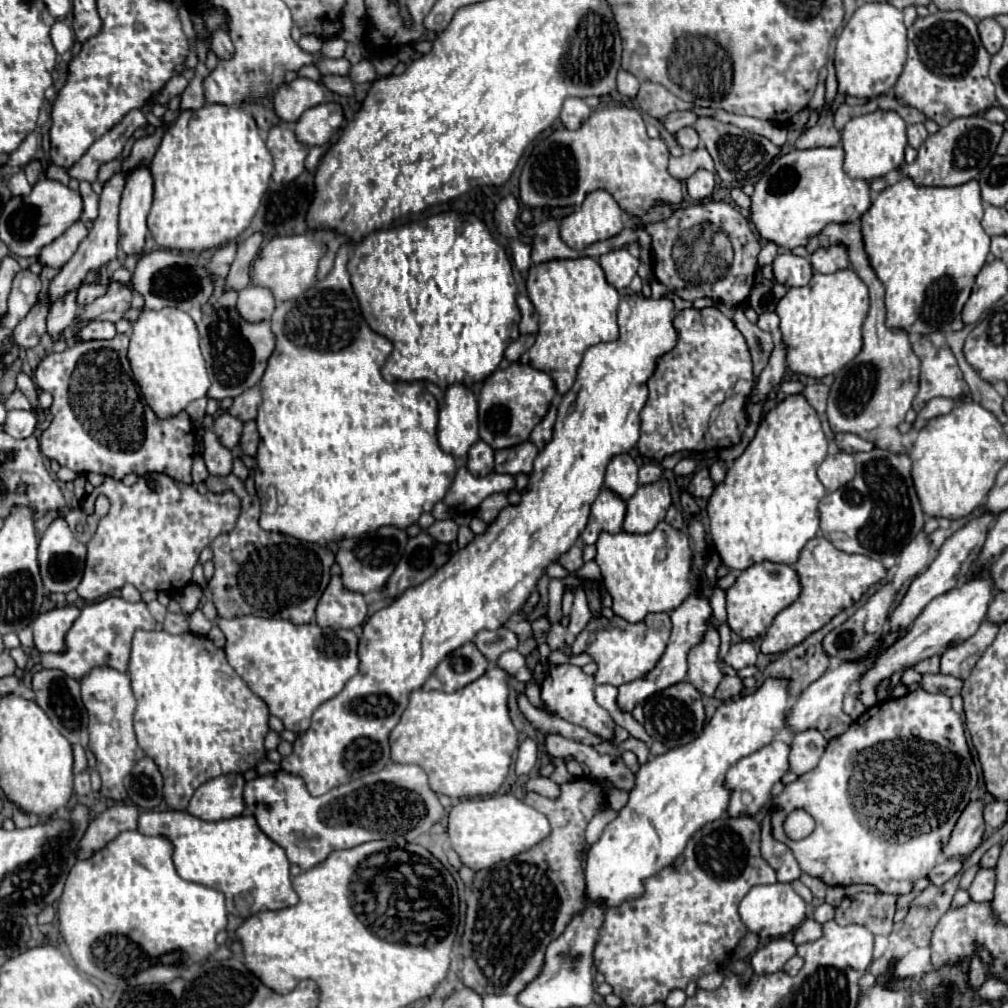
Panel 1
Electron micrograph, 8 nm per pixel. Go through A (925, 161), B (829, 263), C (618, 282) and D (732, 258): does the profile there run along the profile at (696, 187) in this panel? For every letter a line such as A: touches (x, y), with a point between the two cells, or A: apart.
A: apart
B: apart
C: apart
D: touches (701, 200)

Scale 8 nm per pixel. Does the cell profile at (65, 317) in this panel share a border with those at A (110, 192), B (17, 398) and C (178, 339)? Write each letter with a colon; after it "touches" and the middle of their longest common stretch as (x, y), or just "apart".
A: touches (65, 294)
B: apart
C: apart

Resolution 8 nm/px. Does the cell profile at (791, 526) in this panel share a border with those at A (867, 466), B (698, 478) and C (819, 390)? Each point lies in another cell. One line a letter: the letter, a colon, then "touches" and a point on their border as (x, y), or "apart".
A: touches (817, 513)
B: touches (711, 494)
C: touches (811, 406)

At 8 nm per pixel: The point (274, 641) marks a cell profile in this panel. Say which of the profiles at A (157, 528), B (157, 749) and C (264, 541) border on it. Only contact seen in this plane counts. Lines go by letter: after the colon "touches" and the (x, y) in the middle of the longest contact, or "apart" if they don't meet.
A: apart
B: touches (244, 682)
C: touches (266, 617)

